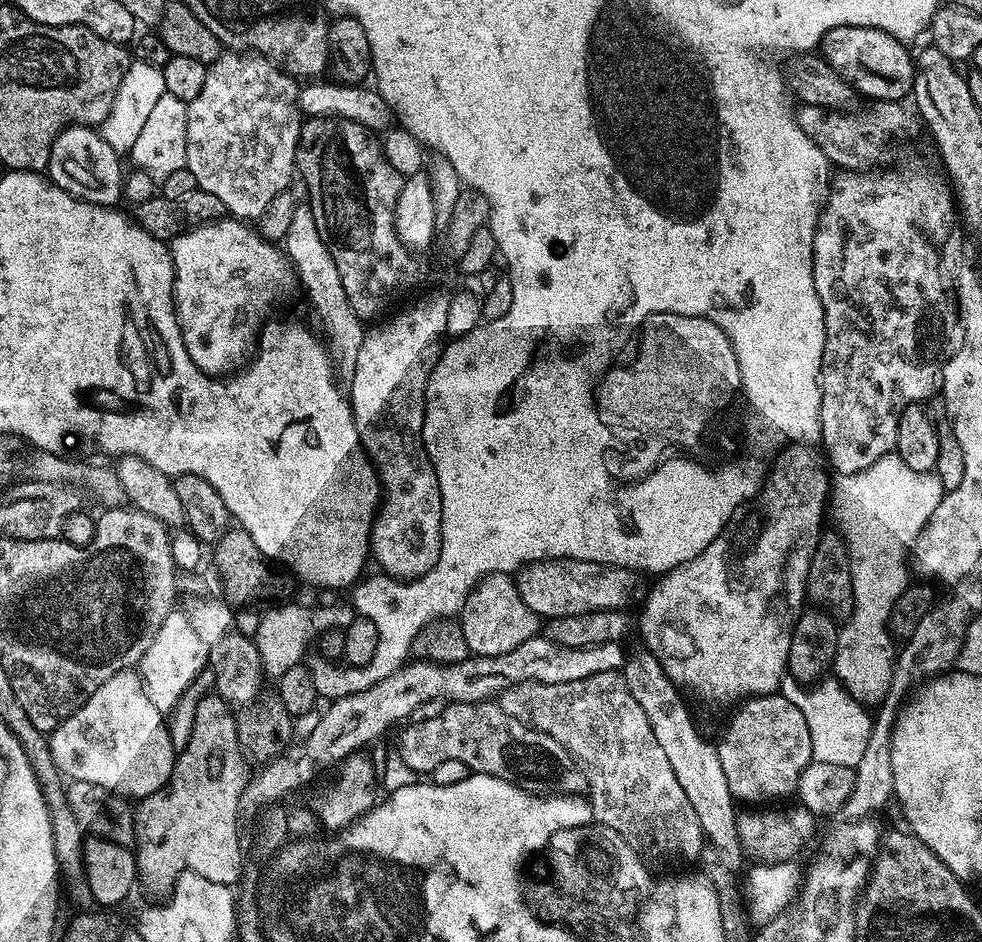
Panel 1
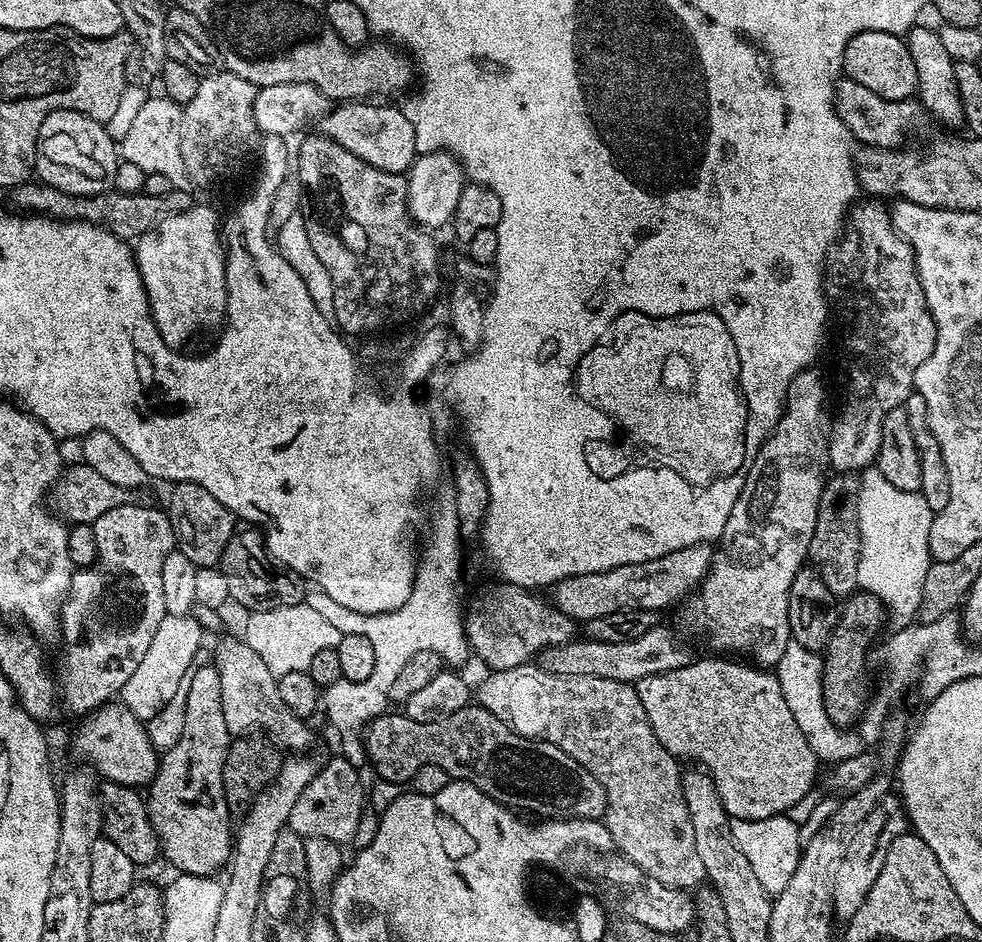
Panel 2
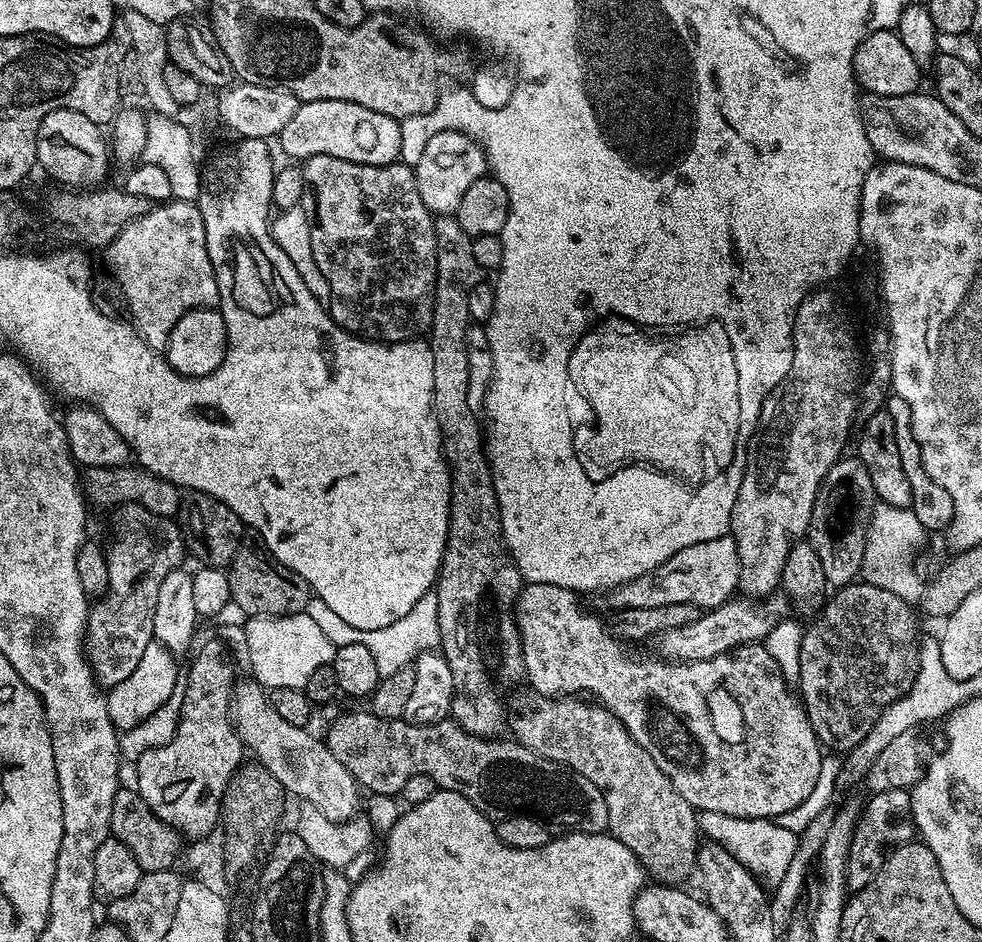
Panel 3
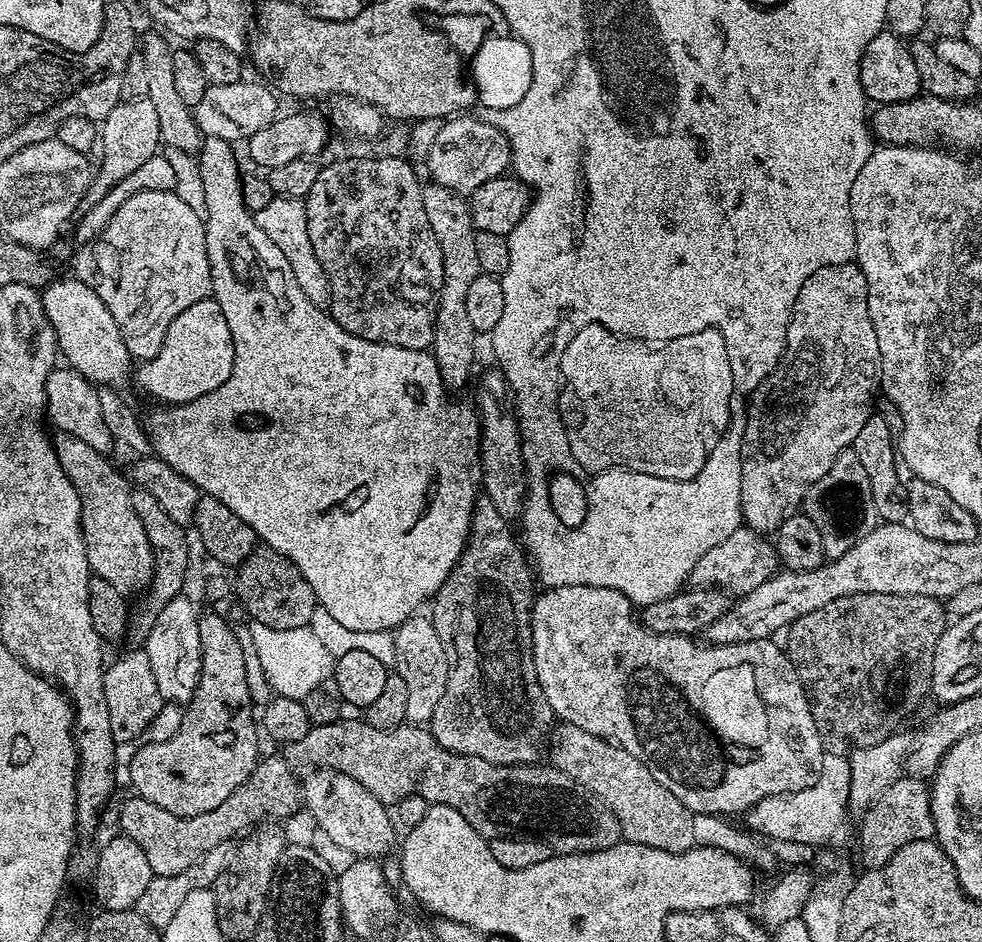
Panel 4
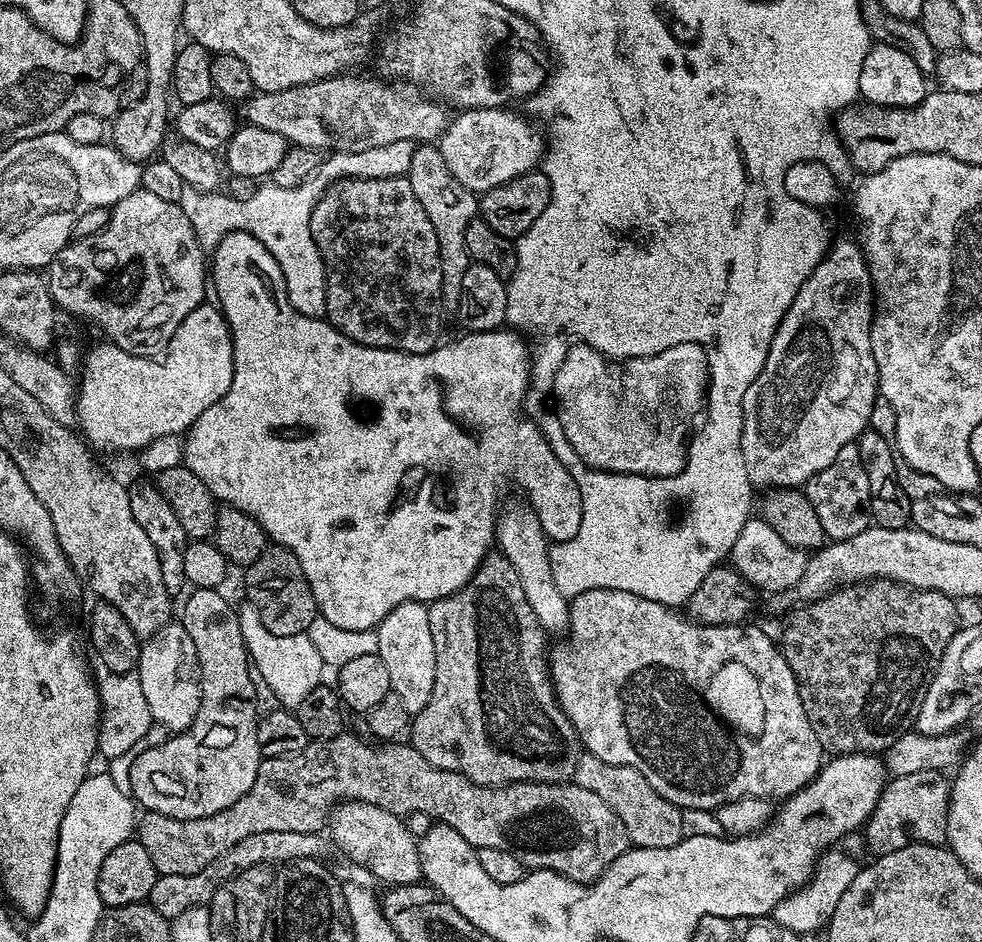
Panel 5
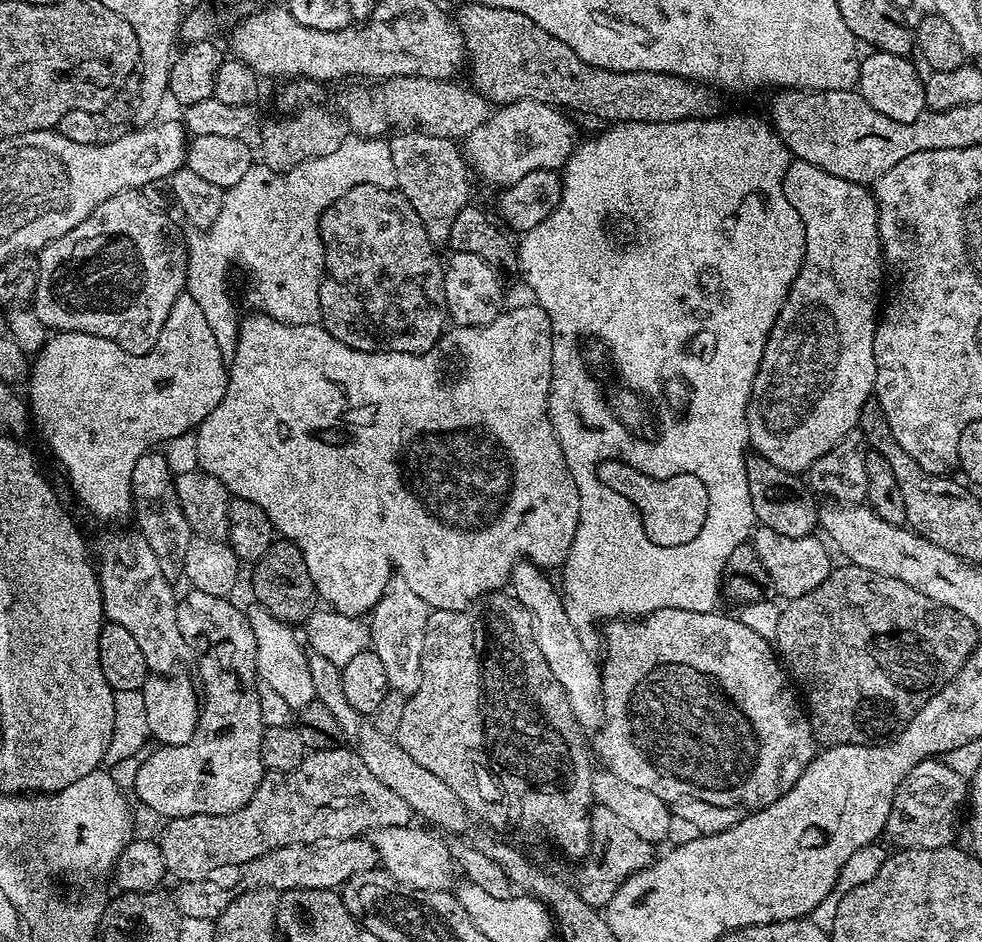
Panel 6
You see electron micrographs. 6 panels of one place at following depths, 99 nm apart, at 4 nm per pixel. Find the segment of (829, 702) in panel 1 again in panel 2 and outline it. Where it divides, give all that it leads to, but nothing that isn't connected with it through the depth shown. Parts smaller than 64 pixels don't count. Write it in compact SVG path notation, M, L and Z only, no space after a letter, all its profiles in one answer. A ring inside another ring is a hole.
M793 640L788 642L782 658L774 666L779 685L782 686L782 696L786 701L786 706L789 707L802 734L806 735L811 750L821 763L833 764L856 756L862 750L862 743L857 733L833 723L826 714L822 698L823 669L824 659L819 653L806 650L804 646L800 646Z

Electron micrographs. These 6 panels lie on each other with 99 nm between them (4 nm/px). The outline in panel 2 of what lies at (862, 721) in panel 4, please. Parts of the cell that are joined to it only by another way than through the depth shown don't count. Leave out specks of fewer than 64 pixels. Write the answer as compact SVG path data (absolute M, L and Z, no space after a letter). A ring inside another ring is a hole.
M857 590L843 601L834 630L822 649L824 669L821 676L826 714L839 726L855 725L864 711L864 671L870 668L870 649L877 643L876 635L883 628L886 628L884 604L874 594Z

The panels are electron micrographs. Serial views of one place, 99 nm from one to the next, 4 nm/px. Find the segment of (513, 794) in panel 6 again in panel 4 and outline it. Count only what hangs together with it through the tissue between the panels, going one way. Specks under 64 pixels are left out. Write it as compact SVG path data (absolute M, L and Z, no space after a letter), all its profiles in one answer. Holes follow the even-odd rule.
M485 494L477 495L476 505L472 508L472 521L468 531L468 540L464 544L464 553L458 558L458 562L452 568L452 573L442 582L442 586L436 591L434 599L431 601L430 619L434 630L438 630L438 638L442 638L442 650L446 654L446 690L442 698L438 701L438 707L434 710L430 721L430 731L432 737L438 741L446 750L454 754L463 756L473 756L482 758L486 762L495 764L534 764L541 759L540 756L540 735L544 732L544 727L548 723L553 723L554 717L550 702L546 702L546 694L542 694L542 686L536 677L534 670L534 658L532 657L532 602L534 591L532 592L532 580L534 584L534 572L530 567L530 561L517 537L508 529L509 521L498 512L497 507Z

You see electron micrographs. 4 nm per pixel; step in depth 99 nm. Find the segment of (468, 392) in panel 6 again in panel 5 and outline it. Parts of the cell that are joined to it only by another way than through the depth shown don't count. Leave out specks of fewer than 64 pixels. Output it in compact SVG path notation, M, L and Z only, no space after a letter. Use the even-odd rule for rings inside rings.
M231 232L220 239L220 245L214 249L210 256L210 284L211 287L212 284L216 287L216 296L220 299L220 301L218 301L219 307L223 311L224 320L228 324L228 329L232 331L234 374L230 382L230 390L226 390L226 394L222 394L222 398L218 398L218 402L214 402L214 406L210 406L210 410L202 410L202 414L193 422L191 428L188 429L186 435L183 437L183 467L190 469L194 474L198 474L198 478L202 478L202 482L206 482L210 494L216 497L221 505L229 508L237 508L245 512L248 516L254 516L273 545L288 548L294 553L302 566L302 570L306 574L306 582L310 582L310 590L316 599L316 607L319 615L324 616L326 622L334 622L334 626L338 626L342 630L372 632L380 625L382 618L386 618L386 614L390 614L390 610L394 610L394 606L398 606L403 600L431 602L440 599L442 596L454 594L462 586L466 586L466 582L470 582L470 578L476 573L478 566L484 561L484 557L488 555L490 549L493 547L496 539L498 509L501 507L500 487L502 487L507 480L513 480L522 491L528 492L528 497L526 497L527 503L530 504L533 511L536 512L545 537L547 537L549 541L559 542L569 540L570 538L574 538L574 534L578 534L581 528L583 528L584 507L582 506L582 494L578 490L578 482L574 482L572 469L562 466L562 462L558 462L558 454L554 454L554 450L550 450L550 442L546 442L546 438L540 433L540 427L537 426L535 420L526 415L524 409L530 379L530 344L529 341L526 342L523 340L525 337L521 335L519 331L464 332L460 334L457 340L452 340L449 344L447 344L447 342L441 343L439 346L433 348L432 351L423 352L420 356L413 352L395 352L393 348L367 348L358 342L354 342L350 338L346 338L346 334L339 332L333 324L328 323L327 319L319 316L298 314L294 310L294 306L288 301L284 275L278 266L278 262L274 262L274 254L270 254L270 250L266 250L266 246L262 246L262 242L258 242L258 238L254 238L249 232Z

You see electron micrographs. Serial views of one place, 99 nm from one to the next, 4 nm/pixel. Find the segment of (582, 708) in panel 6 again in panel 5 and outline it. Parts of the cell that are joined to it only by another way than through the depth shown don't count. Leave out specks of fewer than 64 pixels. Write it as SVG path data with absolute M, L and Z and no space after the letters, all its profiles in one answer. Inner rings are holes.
M526 502L507 506L499 513L496 521L496 539L499 551L514 566L518 579L522 581L522 591L526 594L526 602L530 602L530 610L534 610L534 618L538 618L545 633L568 631L568 605L569 601L558 590L554 583L554 573L551 570L551 554L548 550L542 552L542 542L545 534L537 514Z

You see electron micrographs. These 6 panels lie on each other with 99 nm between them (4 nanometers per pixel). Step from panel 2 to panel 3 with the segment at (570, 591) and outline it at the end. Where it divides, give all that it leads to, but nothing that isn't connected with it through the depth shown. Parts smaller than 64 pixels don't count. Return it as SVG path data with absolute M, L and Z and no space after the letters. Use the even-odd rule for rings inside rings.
M731 534L710 538L710 542L698 542L678 550L666 562L654 570L644 572L625 584L619 584L607 593L609 609L645 608L646 606L674 606L695 604L701 610L722 606L737 595L740 585L740 563L736 540Z

